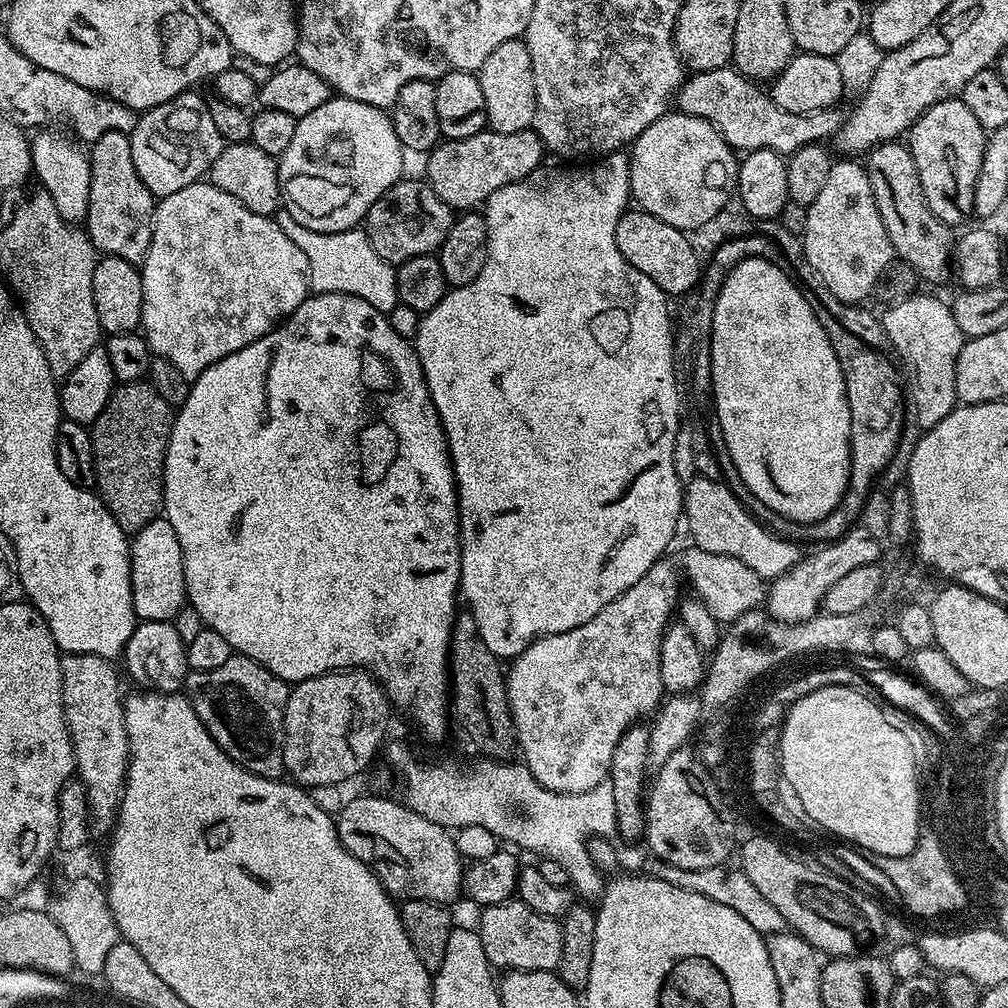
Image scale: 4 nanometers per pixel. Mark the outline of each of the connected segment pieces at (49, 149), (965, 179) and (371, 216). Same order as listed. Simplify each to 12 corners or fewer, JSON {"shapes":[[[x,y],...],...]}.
{"shapes":[[[40,130],[32,171],[64,220],[88,219],[89,153]],[[963,99],[906,136],[922,194],[944,224],[973,215],[986,130]],[[402,178],[364,215],[393,266],[442,246],[454,210]]]}

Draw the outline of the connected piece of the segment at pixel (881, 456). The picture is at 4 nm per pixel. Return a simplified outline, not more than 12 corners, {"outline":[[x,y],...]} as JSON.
{"outline":[[817,307],[842,366],[859,518],[902,443],[906,392],[881,354]]}

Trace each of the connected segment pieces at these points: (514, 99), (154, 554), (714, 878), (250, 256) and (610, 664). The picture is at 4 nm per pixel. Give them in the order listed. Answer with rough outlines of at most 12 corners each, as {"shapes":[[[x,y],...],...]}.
{"shapes":[[[502,42],[478,75],[487,127],[529,131],[536,117],[530,50]],[[166,518],[135,533],[132,601],[140,620],[175,621],[184,555]],[[655,858],[656,880],[741,914],[760,935],[787,929],[782,914],[727,865],[686,870]],[[159,197],[140,328],[190,382],[310,295],[279,219]],[[662,558],[590,622],[507,665],[546,790],[607,781],[666,696],[681,596]]]}

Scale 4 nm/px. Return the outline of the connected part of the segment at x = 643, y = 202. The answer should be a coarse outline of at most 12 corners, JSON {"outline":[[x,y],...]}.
{"outline":[[679,110],[630,145],[635,207],[685,230],[729,207],[737,153]]}

